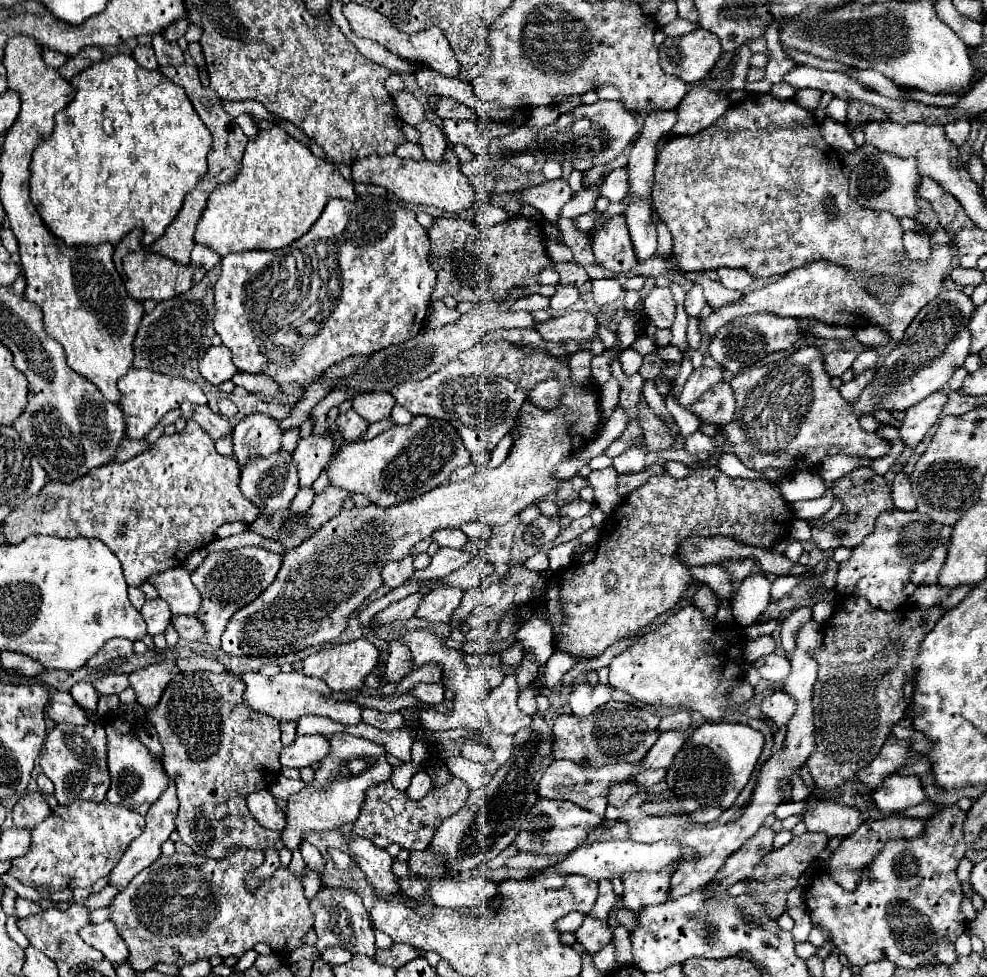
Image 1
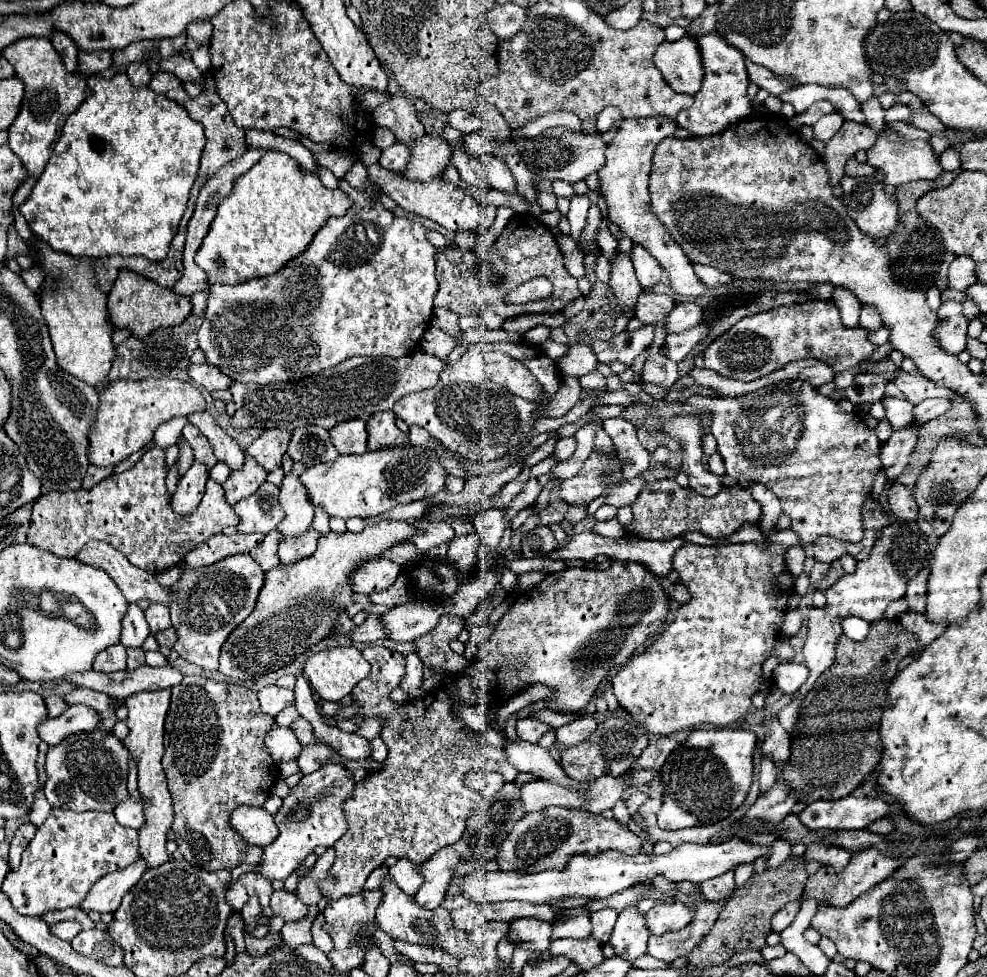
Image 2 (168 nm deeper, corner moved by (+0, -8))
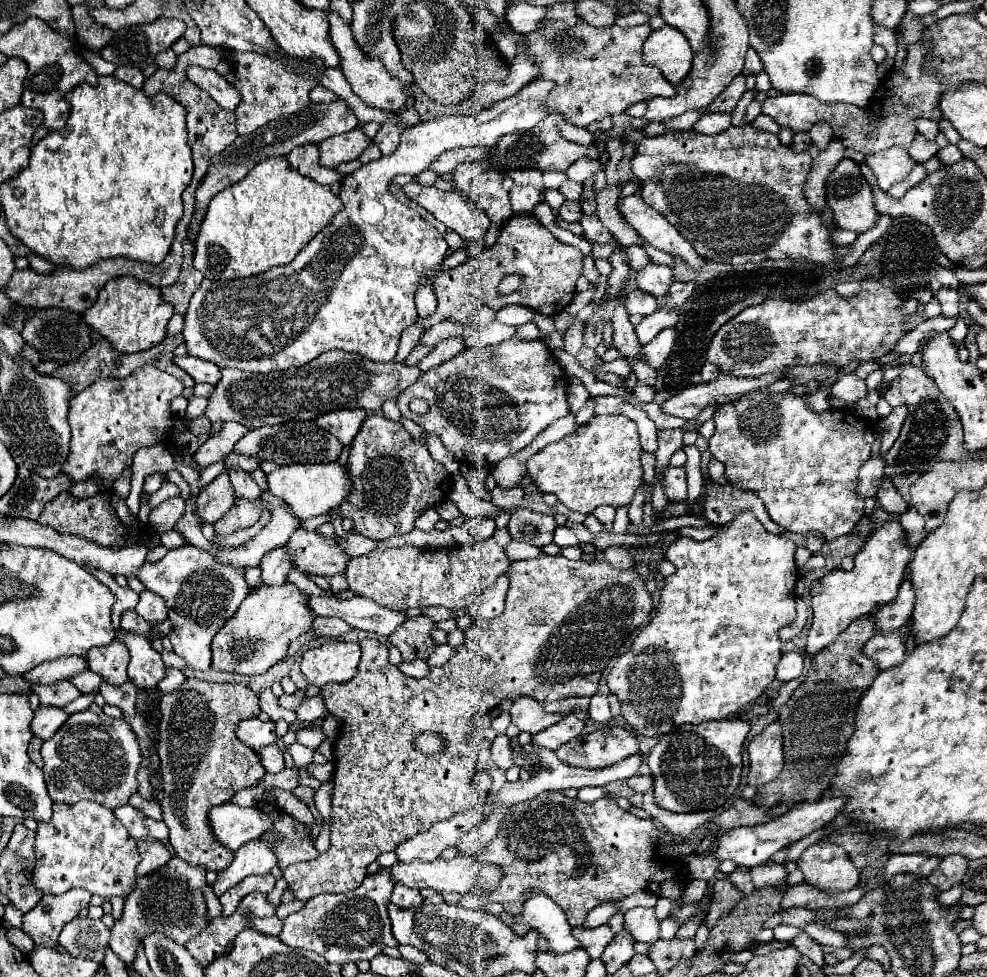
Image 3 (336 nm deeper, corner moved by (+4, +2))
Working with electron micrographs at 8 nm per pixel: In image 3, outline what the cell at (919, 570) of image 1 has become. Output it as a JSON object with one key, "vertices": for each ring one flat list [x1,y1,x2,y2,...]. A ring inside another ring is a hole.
{"vertices":[[905,579,905,581,901,583,901,587,899,587,897,597,895,597,891,603,883,605,883,607,873,615,875,627,879,629,879,633,881,633,881,635,887,635,887,633,899,629,901,625,905,625,905,623,909,621,909,617,911,617,913,603,915,603,915,593,913,593,913,589,911,589,911,583]]}

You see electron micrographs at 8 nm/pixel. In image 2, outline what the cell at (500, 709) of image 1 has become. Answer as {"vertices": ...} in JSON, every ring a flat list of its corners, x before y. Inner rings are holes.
{"vertices":[[531,717,517,721,517,737,519,737,521,741,537,743,537,741,543,737,543,733,549,731,549,729,551,729,549,725,541,723,541,721,535,721,535,719,531,719]]}

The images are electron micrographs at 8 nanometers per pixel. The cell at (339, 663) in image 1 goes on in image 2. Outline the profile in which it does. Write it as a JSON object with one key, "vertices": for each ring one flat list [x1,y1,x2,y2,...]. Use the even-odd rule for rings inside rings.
{"vertices":[[333,647,315,653,307,659,303,675,309,679,313,691,325,701,341,701,353,687,365,679,371,665,357,647]]}

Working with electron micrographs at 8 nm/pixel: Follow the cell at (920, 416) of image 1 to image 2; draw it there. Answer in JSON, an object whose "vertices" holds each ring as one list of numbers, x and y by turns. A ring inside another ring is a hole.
{"vertices":[[909,423,909,425,893,431,893,435,881,447,881,465,883,465,887,479,895,481,899,477,899,473,907,467,909,457,917,447,921,427,923,425,919,425,919,423]]}

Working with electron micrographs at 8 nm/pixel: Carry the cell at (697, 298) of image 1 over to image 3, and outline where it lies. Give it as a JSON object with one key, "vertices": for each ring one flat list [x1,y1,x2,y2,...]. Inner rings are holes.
{"vertices":[[655,311,649,317,643,317,643,321,639,323,639,327,635,327,635,333,639,337,639,343,645,345,649,343,659,331,663,331,665,327,673,327,675,325,675,313,663,313,663,311]]}

